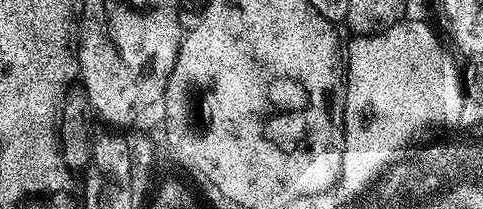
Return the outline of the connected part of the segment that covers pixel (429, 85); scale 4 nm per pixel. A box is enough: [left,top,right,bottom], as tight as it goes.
[339,18,464,192]

